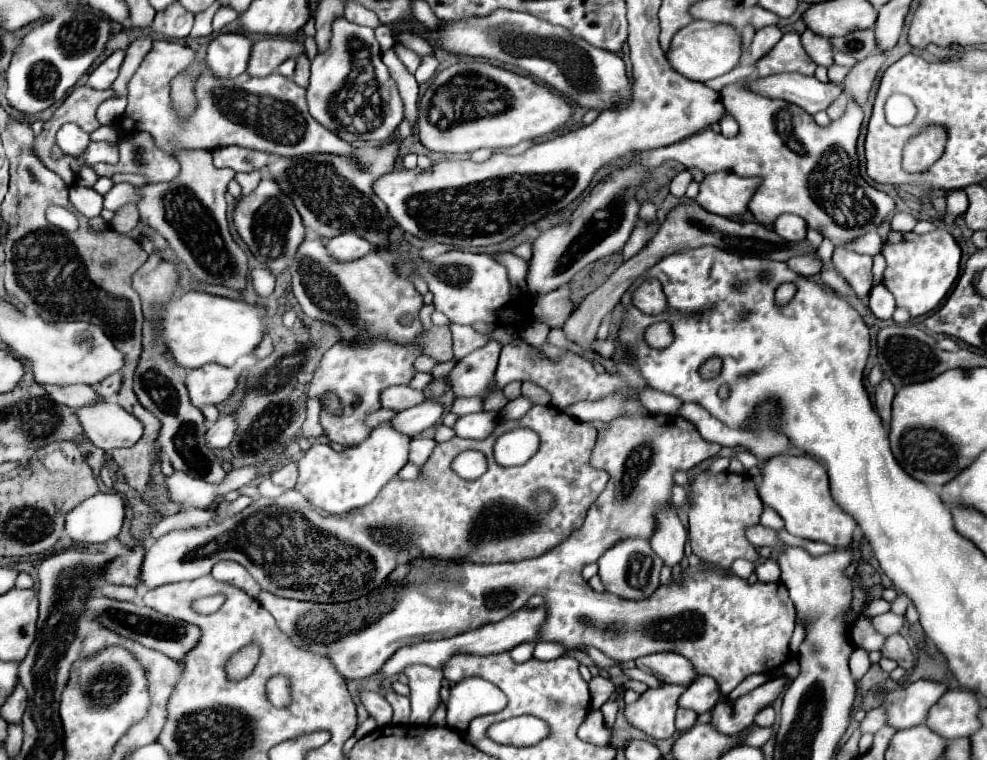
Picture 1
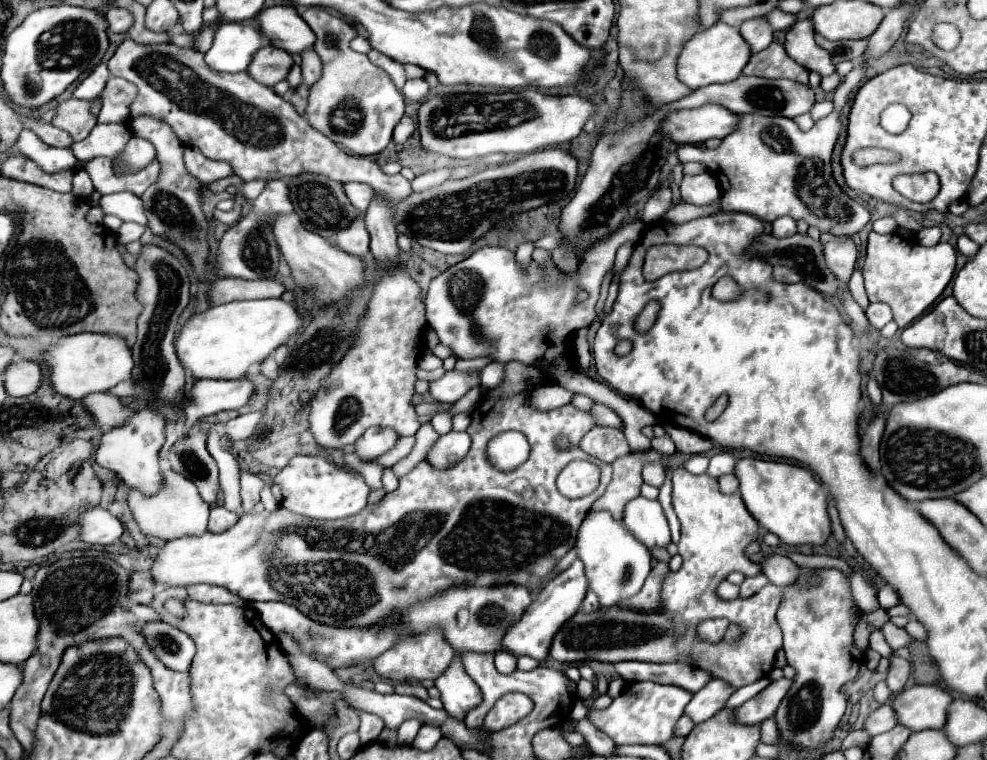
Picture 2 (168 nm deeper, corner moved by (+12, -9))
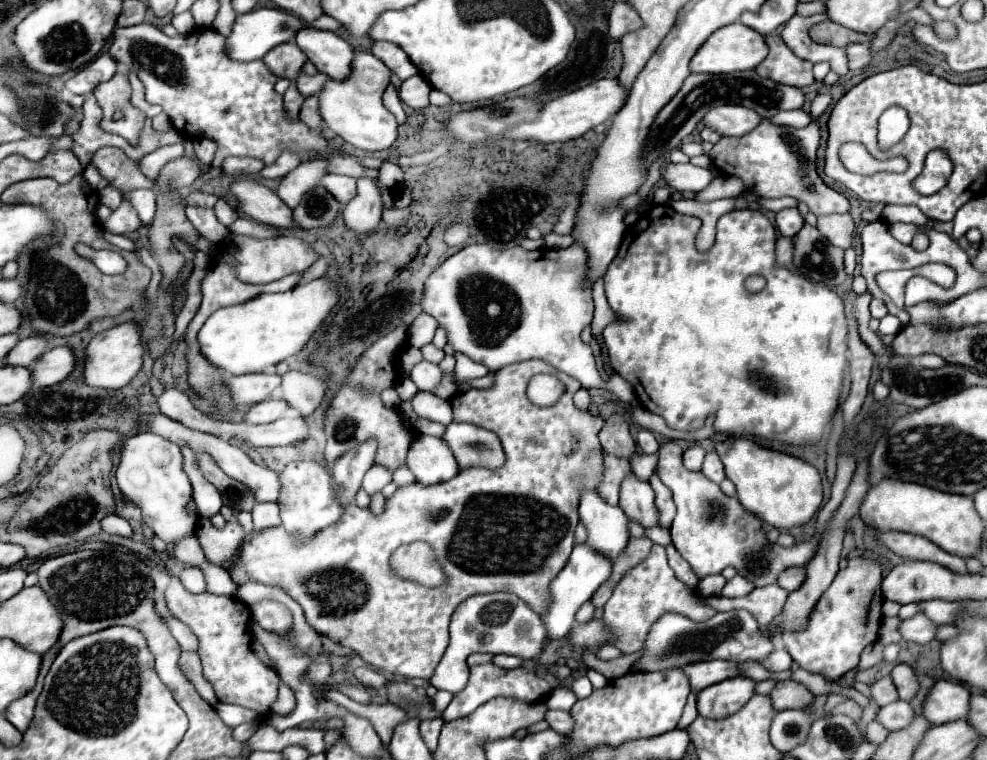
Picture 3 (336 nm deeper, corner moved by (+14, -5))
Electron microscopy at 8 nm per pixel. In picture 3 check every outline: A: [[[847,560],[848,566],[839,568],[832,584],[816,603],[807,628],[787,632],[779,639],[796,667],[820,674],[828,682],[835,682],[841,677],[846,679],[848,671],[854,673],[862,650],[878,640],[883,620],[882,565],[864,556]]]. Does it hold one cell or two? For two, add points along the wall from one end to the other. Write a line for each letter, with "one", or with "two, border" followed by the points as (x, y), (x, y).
A: one

